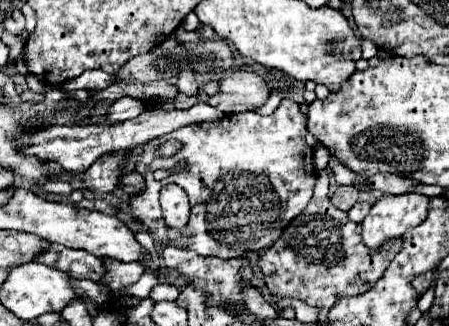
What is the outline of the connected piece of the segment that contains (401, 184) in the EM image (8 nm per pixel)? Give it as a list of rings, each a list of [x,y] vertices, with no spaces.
[[[374,174],[368,178],[368,186],[374,190],[380,190],[384,194],[406,194],[410,192],[418,182],[398,176],[398,174]]]

